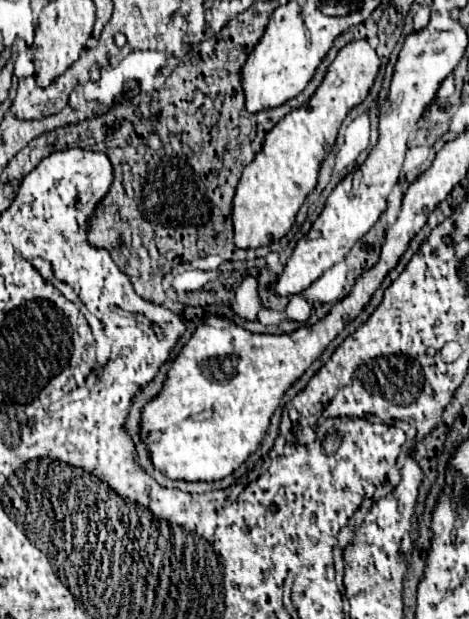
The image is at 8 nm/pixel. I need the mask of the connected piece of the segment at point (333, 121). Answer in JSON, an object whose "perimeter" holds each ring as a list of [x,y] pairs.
{"perimeter":[[[367,41],[347,43],[329,65],[327,75],[315,89],[311,99],[287,113],[267,135],[261,151],[243,169],[233,197],[233,231],[239,249],[255,249],[281,239],[293,225],[305,197],[315,189],[319,165],[331,151],[337,131],[351,107],[359,105],[379,71],[379,57]]]}

